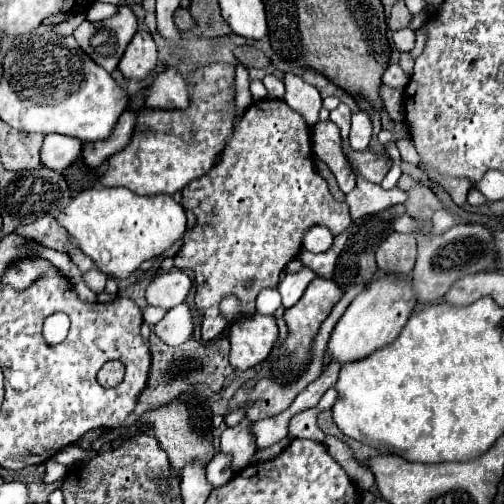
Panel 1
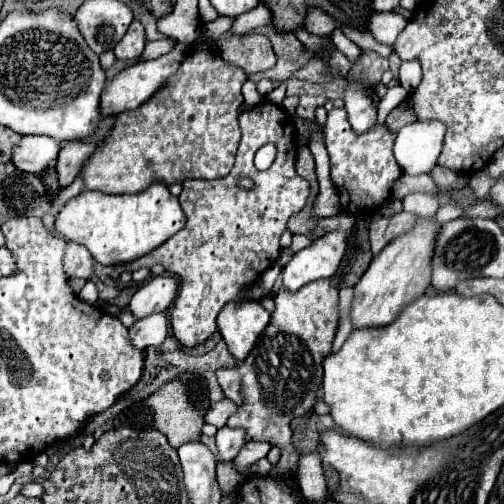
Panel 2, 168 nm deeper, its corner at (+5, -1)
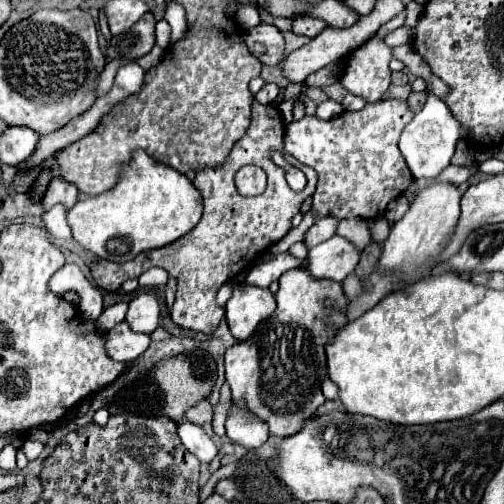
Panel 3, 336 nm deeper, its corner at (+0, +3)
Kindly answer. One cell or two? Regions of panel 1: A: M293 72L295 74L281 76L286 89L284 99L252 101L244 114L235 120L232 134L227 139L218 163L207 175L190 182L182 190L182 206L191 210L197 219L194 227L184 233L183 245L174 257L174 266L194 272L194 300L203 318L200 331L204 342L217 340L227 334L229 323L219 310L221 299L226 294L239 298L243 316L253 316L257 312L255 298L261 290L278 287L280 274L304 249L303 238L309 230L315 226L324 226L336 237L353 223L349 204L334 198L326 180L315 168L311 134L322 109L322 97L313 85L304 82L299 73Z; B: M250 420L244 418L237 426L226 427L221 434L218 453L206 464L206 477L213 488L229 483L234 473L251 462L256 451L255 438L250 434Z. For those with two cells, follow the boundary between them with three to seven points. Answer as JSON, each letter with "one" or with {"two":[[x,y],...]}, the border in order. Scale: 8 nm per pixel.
{"A":{"two":[[283,101],[286,101],[311,126]]},"B":{"two":[[218,453],[230,456],[230,467],[234,472]]}}

